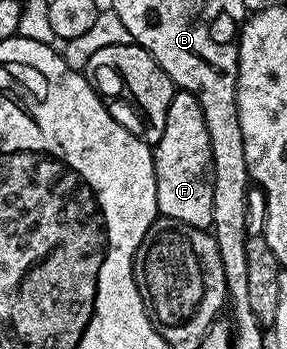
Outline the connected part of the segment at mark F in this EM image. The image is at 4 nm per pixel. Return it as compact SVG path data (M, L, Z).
M177 91L172 97L170 111L166 111L166 127L162 131L162 139L154 147L154 171L156 172L156 207L161 217L178 219L178 223L186 223L190 227L211 230L214 215L214 159L210 155L210 131L206 131L206 115L202 115L202 107L193 93Z

